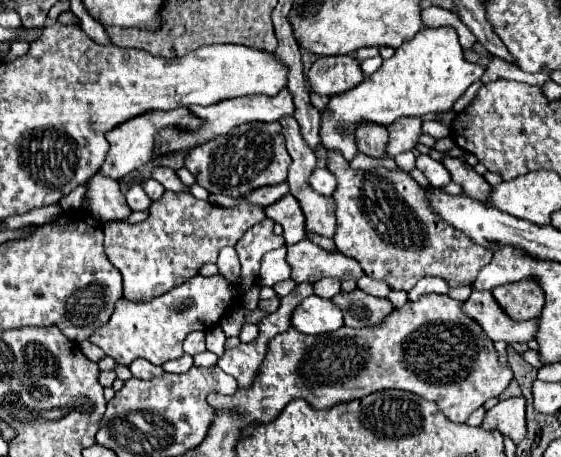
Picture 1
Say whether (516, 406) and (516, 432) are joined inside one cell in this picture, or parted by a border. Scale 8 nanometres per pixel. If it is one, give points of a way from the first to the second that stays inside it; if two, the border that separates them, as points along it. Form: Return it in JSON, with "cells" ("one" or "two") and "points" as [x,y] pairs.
{"cells":"one","points":[[518,419]]}

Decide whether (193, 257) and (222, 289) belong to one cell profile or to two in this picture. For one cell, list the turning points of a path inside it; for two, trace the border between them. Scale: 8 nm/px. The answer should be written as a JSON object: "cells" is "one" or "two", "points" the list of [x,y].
{"cells":"two","points":[[156,298],[172,291],[172,288],[180,286],[180,284],[192,279],[192,276],[196,276],[199,273]]}

